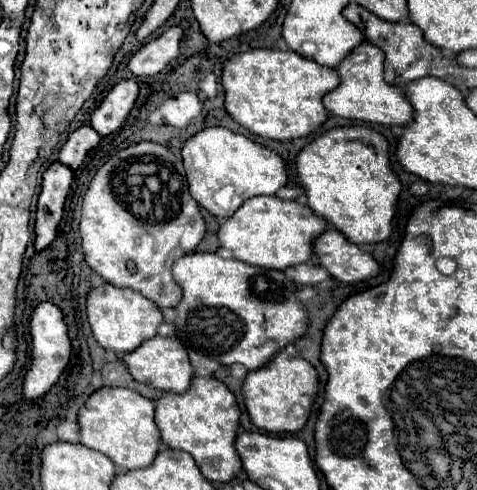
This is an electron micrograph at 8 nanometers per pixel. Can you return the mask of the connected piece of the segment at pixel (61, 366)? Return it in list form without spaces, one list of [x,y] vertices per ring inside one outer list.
[[[43,302],[31,316],[31,338],[33,338],[33,364],[29,366],[23,380],[23,396],[39,398],[47,394],[65,372],[71,360],[71,340],[67,334],[67,324],[63,320],[63,312],[53,302]]]

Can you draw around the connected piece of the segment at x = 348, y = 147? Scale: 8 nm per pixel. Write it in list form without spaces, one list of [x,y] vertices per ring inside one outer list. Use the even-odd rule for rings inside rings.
[[[345,126],[321,134],[297,156],[297,172],[307,192],[309,208],[327,218],[351,242],[377,244],[385,242],[393,232],[391,222],[401,182],[391,168],[389,148],[383,134],[365,126]]]

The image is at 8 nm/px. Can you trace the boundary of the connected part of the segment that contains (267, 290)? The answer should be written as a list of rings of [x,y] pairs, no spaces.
[[[191,252],[173,264],[173,278],[183,288],[183,300],[175,308],[179,340],[189,350],[203,352],[205,356],[219,360],[227,366],[237,362],[247,366],[249,370],[265,368],[273,360],[273,356],[281,352],[289,342],[295,342],[307,334],[309,314],[305,306],[297,300],[299,286],[293,280],[289,280],[281,270],[259,268],[241,260],[225,260],[211,252]]]

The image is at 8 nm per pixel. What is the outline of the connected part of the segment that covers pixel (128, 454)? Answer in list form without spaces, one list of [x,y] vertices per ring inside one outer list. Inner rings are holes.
[[[107,386],[93,392],[87,404],[79,410],[77,420],[81,428],[81,444],[109,456],[117,468],[147,468],[161,448],[161,432],[155,424],[155,404],[135,390]]]

